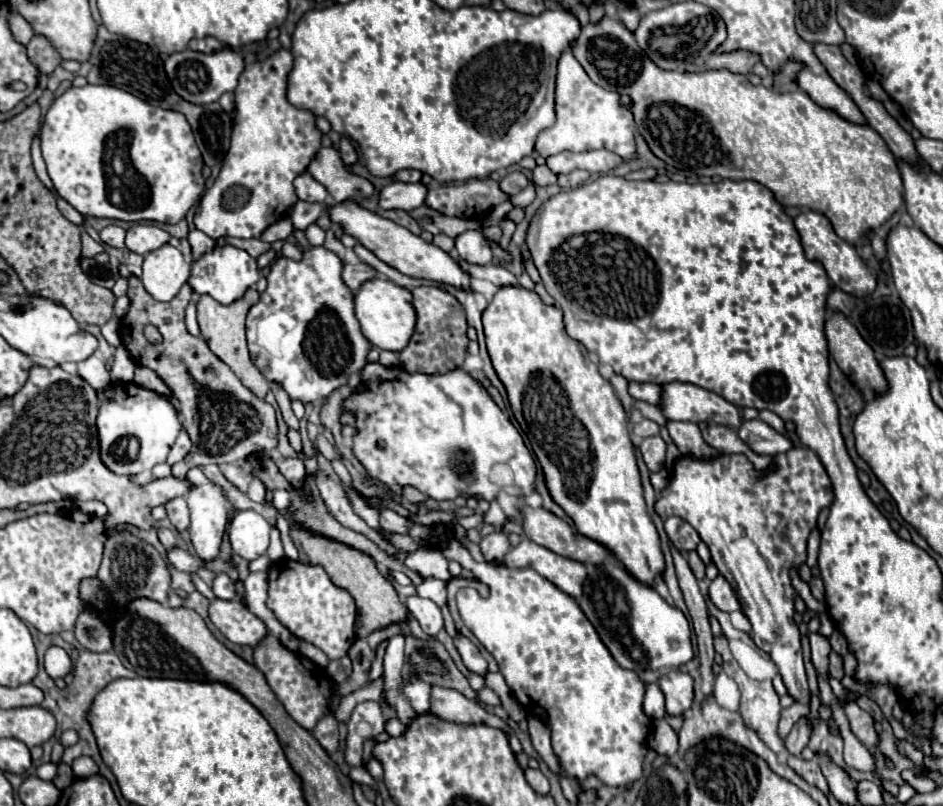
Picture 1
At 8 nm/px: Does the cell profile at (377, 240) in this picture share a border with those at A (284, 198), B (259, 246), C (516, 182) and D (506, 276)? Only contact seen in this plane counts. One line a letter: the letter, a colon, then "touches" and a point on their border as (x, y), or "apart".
A: apart
B: apart
C: apart
D: touches (463, 268)

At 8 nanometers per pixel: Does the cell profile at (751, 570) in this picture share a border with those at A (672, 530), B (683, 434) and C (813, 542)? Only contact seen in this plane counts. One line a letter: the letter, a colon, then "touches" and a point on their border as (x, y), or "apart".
A: touches (686, 522)
B: touches (700, 458)
C: touches (806, 544)

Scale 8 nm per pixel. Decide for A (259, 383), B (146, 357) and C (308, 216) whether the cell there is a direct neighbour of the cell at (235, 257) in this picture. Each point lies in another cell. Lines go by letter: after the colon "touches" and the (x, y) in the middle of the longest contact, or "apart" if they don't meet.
A: touches (221, 302)
B: touches (191, 289)
C: apart

